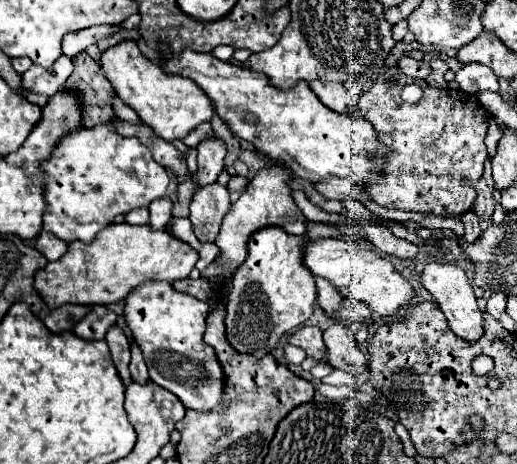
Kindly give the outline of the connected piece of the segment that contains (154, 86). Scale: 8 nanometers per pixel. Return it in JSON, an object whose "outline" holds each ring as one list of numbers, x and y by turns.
{"outline":[[122,40,120,44,102,52,100,70,112,82,116,94,168,142,174,138,184,138,200,122,212,118,214,108,210,98,190,78,166,74,158,64,150,62,138,50,134,40]]}

